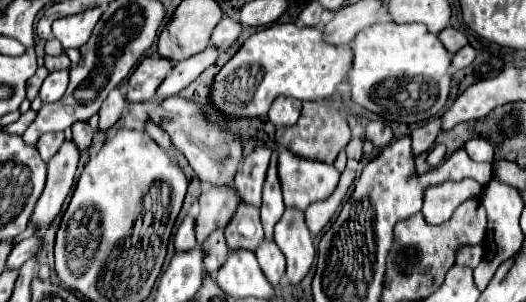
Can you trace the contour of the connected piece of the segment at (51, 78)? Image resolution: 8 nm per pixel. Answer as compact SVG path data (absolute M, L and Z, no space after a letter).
M54 71L44 79L38 97L42 99L42 103L54 103L64 95L66 85L68 85L68 71Z

